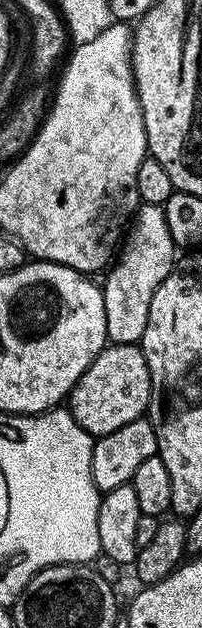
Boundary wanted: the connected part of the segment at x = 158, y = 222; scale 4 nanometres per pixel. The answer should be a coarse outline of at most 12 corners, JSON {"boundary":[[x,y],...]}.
{"boundary":[[138,205],[104,275],[110,343],[140,343],[173,270],[164,206]]}

